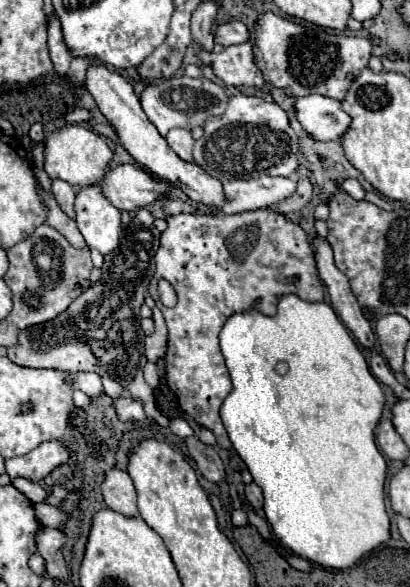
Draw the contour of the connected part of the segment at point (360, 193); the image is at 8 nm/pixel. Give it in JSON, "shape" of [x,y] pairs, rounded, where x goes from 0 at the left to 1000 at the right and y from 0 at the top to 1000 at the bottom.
{"shape":[[[844,305],[844,308],[834,312],[834,322],[844,322],[863,339],[888,339],[888,332],[893,332],[893,325],[888,325],[883,315],[873,312],[873,305]]]}

